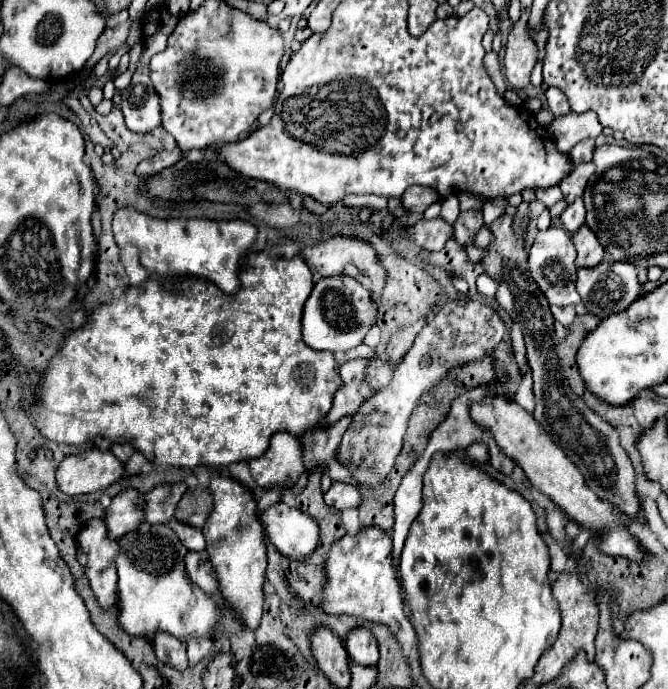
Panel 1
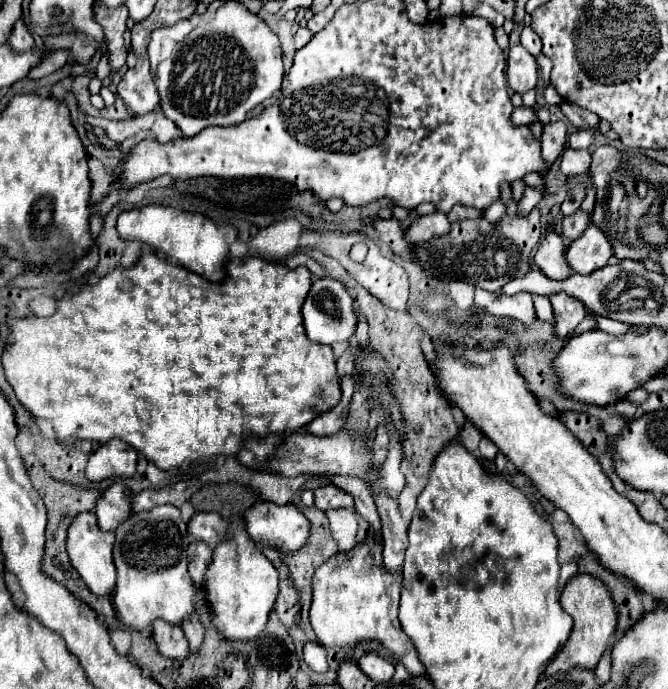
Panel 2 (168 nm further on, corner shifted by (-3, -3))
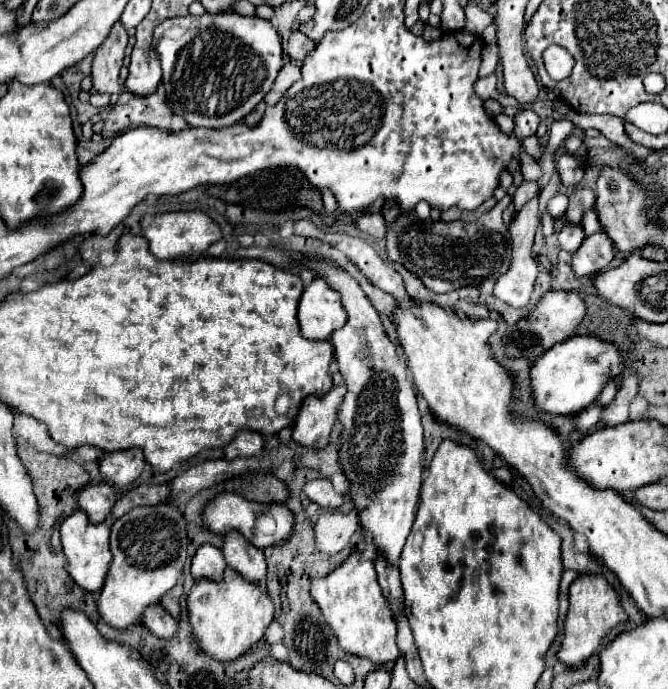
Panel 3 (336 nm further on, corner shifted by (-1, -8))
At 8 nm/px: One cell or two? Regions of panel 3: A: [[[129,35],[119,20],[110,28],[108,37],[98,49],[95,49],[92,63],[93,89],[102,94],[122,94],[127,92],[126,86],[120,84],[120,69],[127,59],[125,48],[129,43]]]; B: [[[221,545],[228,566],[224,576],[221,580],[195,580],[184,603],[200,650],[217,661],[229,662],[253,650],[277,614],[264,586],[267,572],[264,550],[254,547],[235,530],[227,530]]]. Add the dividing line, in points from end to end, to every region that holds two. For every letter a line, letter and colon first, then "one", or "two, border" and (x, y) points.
A: one
B: two, border (228, 567), (233, 568), (248, 580), (263, 584)

